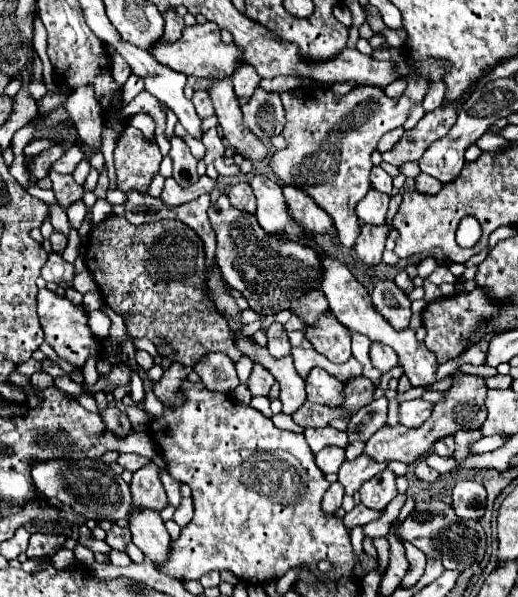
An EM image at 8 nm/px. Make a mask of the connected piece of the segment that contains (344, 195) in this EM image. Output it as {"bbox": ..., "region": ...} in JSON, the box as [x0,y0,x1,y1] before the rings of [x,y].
{"bbox":[270,74,426,248],"region":[[[412,74],[406,82],[406,92],[398,100],[388,98],[384,90],[374,86],[356,86],[348,94],[336,94],[330,88],[290,90],[280,94],[286,112],[282,136],[286,138],[288,148],[278,150],[270,158],[270,168],[284,184],[294,184],[310,194],[316,204],[334,218],[338,238],[346,248],[354,248],[360,234],[360,222],[354,208],[370,190],[370,156],[376,150],[378,140],[386,132],[402,126],[410,108],[422,104],[426,94],[426,78]]]}

